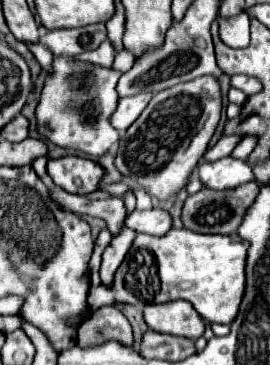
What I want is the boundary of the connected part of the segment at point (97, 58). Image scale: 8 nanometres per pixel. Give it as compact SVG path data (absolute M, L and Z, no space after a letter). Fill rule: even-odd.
M106 40L98 50L90 52L90 54L80 54L78 58L74 58L78 62L86 62L86 64L92 64L92 66L104 66L104 68L110 68L112 62L114 62L114 50L110 50L110 42Z

